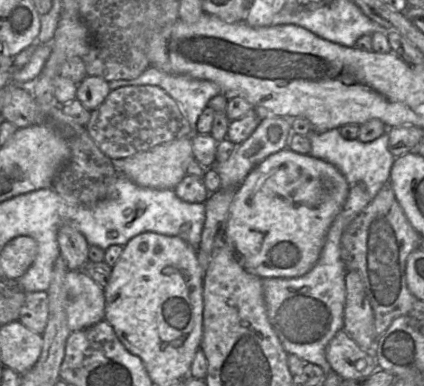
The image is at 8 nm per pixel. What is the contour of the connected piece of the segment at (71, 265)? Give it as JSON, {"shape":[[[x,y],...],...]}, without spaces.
{"shape":[[[71,223],[59,227],[57,242],[60,256],[69,271],[84,270],[88,262],[88,243],[83,234]]]}

